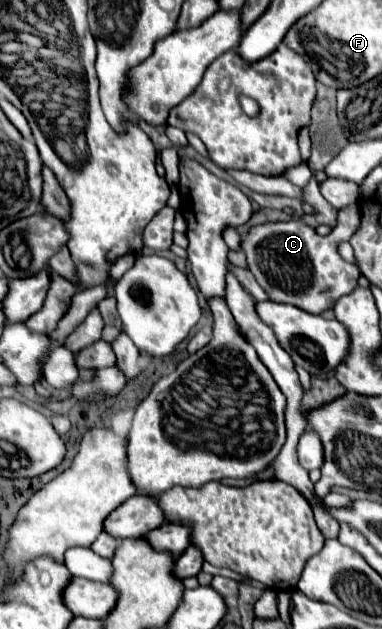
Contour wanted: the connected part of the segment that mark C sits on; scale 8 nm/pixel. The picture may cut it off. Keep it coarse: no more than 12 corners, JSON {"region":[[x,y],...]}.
{"region":[[338,211],[327,236],[299,220],[251,228],[241,248],[273,302],[321,314],[357,264],[337,254],[359,228]]}

